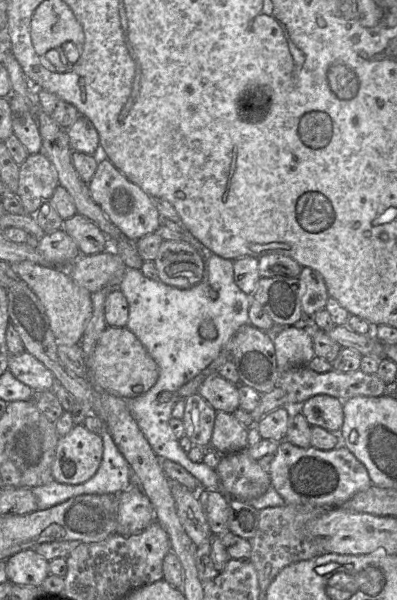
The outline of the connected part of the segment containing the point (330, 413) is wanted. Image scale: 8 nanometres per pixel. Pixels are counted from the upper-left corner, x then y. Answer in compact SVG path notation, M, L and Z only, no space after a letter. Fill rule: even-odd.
M315 395L298 408L311 426L338 434L344 421L343 401L330 395Z

